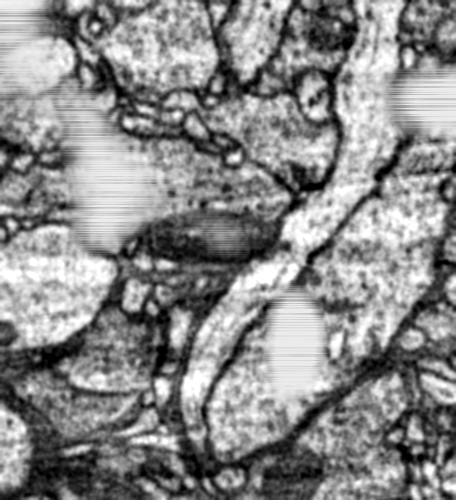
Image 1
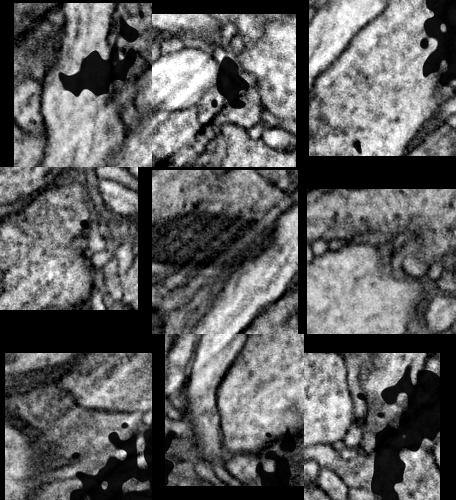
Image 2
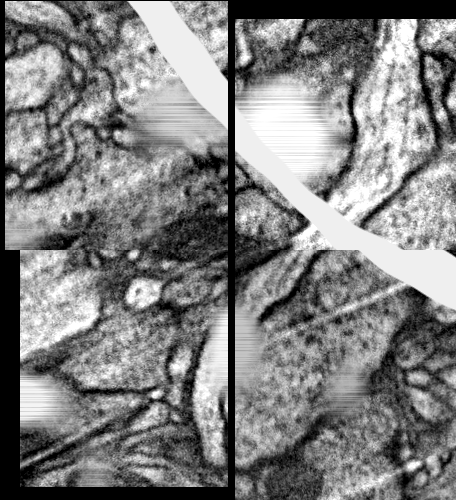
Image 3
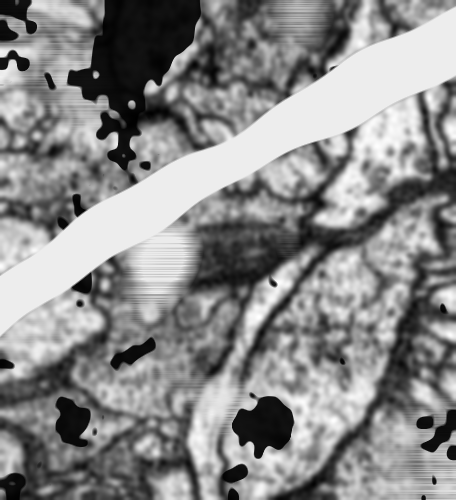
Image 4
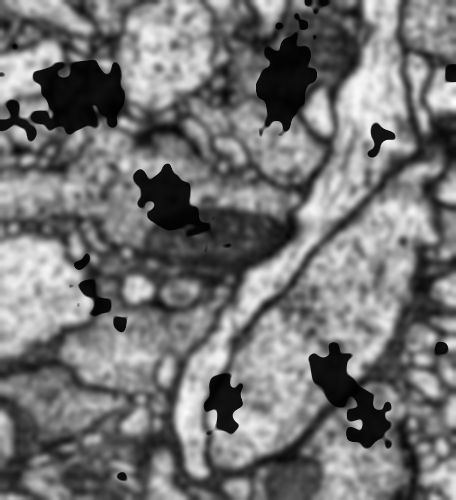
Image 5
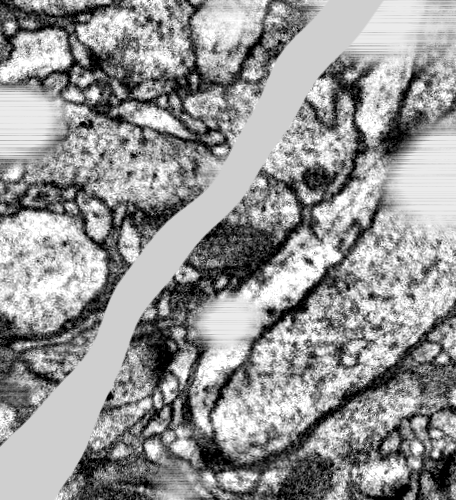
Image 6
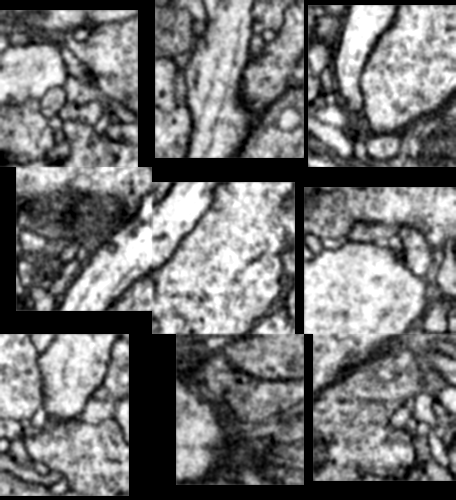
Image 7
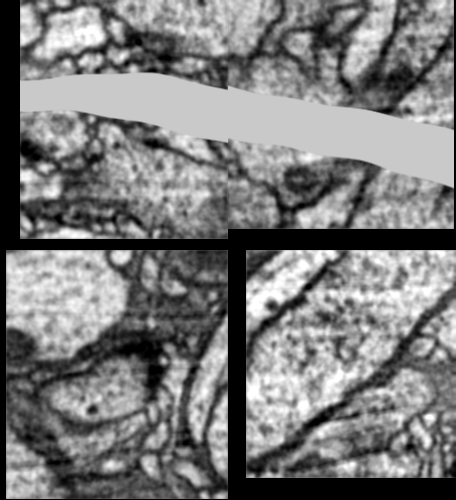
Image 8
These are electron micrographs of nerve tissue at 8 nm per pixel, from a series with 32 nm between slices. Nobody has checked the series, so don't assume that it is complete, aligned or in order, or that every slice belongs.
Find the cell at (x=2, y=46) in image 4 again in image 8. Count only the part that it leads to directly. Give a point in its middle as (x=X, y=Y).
(x=77, y=31)

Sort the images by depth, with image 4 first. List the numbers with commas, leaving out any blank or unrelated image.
4, 5, 3, 2, 1, 7, 6, 8

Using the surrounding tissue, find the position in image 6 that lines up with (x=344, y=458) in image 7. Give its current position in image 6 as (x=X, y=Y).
(x=344, y=483)

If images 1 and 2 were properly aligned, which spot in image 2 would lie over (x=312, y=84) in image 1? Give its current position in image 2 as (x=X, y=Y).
(x=22, y=87)

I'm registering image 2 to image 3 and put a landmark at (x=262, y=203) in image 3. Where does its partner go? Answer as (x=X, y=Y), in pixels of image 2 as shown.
(x=254, y=183)

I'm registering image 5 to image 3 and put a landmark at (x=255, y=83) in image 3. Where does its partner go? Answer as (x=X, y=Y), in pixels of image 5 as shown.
(x=235, y=80)

